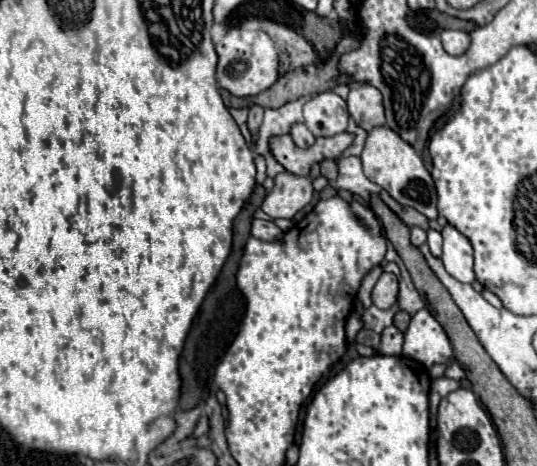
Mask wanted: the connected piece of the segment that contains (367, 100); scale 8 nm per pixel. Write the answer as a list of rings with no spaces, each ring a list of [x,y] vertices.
[[[366,83],[366,85],[352,87],[346,101],[348,101],[350,115],[366,131],[372,131],[374,127],[386,123],[384,105],[382,105],[382,93],[374,85]]]

